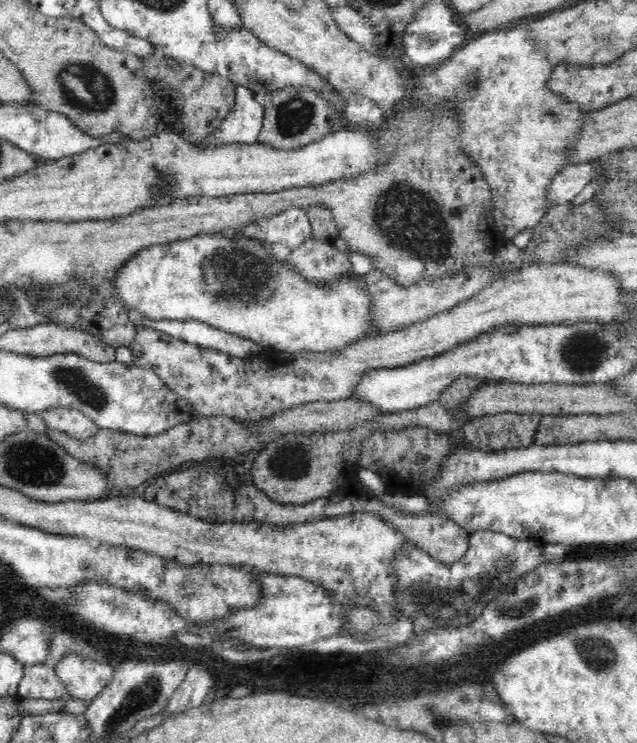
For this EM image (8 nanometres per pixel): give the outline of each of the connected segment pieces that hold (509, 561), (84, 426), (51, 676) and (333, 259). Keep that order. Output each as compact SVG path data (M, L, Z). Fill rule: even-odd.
M490 530L470 533L466 555L454 564L437 562L413 543L403 549L393 564L397 589L392 613L409 618L417 632L472 622L503 591L514 589L524 574L534 572L545 562L544 547L540 542L530 538L511 538Z
M52 407L40 413L48 428L56 429L76 439L92 438L99 426L82 411L72 407Z
M46 664L24 665L24 676L20 681L17 698L44 699L53 701L62 698L66 687L55 673L55 667Z
M306 239L286 261L292 270L317 284L330 284L355 274L348 255L326 239Z

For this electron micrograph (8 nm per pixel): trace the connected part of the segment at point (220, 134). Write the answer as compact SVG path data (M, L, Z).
M237 86L235 91L235 103L232 112L226 116L222 125L217 131L205 136L200 142L192 142L205 144L205 146L226 146L226 144L254 144L257 142L261 128L263 127L263 119L265 116L264 106L256 101L255 92L244 86Z

